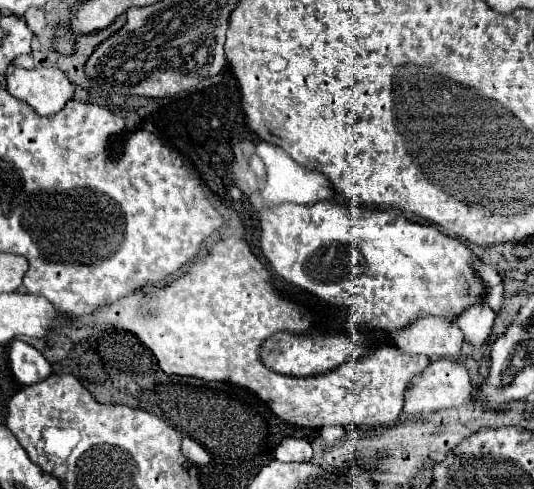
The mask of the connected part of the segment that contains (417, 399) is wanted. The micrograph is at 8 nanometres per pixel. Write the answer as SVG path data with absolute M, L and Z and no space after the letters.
M437 358L425 368L425 372L409 380L409 388L405 390L405 412L419 414L419 412L433 412L439 408L465 406L471 402L471 392L473 392L473 386L471 386L467 368L461 362L455 362L451 358Z

